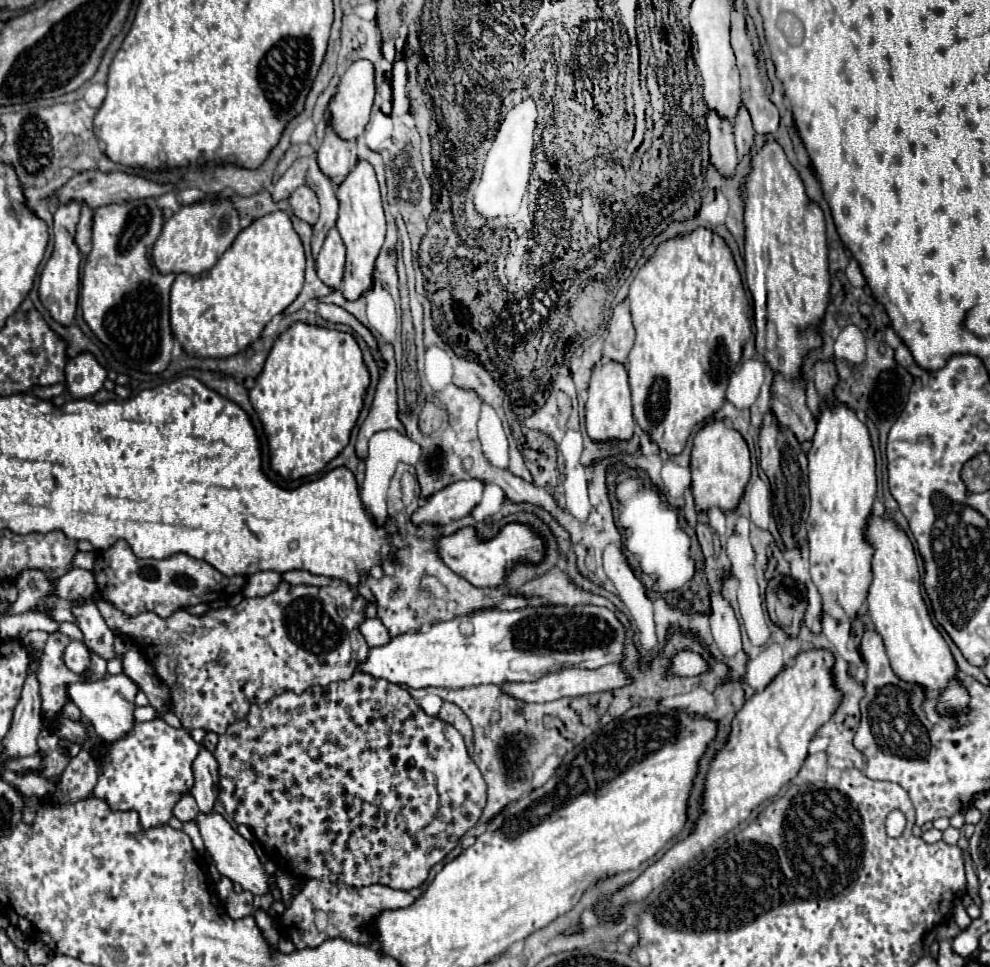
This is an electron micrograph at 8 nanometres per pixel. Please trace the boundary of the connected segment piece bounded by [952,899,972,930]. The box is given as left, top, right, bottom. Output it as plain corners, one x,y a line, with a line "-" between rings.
956,899
952,914
953,919
956,921
961,930
965,930
972,921
960,899

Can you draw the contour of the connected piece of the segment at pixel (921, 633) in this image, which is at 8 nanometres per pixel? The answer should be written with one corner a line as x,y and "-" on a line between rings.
870,514
866,540
874,548
872,584
866,604
874,628
884,638
886,654
892,662
894,672
906,682
916,682
924,686
926,698
938,698
938,710
942,714
952,714
954,710
964,712
968,704
968,692
956,680
956,662
942,634
932,624
928,608
922,600
918,562
906,532
894,520

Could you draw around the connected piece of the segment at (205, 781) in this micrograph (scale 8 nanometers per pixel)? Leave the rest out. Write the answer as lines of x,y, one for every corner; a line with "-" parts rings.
202,748
198,758
194,760
194,776
196,782
192,788
192,796
196,798
200,812
214,812
214,802
220,794
220,776
216,758
206,748

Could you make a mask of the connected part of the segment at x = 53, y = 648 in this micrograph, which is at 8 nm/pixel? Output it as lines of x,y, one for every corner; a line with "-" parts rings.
60,632
50,634
46,650
40,660
38,682
40,682
40,694
42,694
42,712
46,720
52,720
68,702
66,684
78,680
78,674
70,672
62,660
62,654
68,642
70,638

